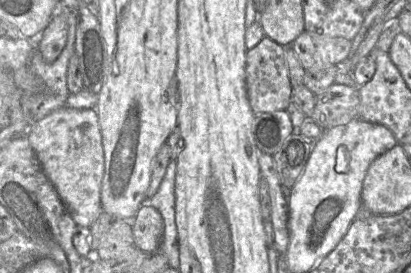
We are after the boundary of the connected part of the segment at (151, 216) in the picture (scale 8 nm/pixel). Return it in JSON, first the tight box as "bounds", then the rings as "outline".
{"bounds":[132,205,164,254],"outline":[[[142,205],[132,220],[136,247],[145,254],[159,251],[164,236],[164,221],[159,211],[150,205]]]}

